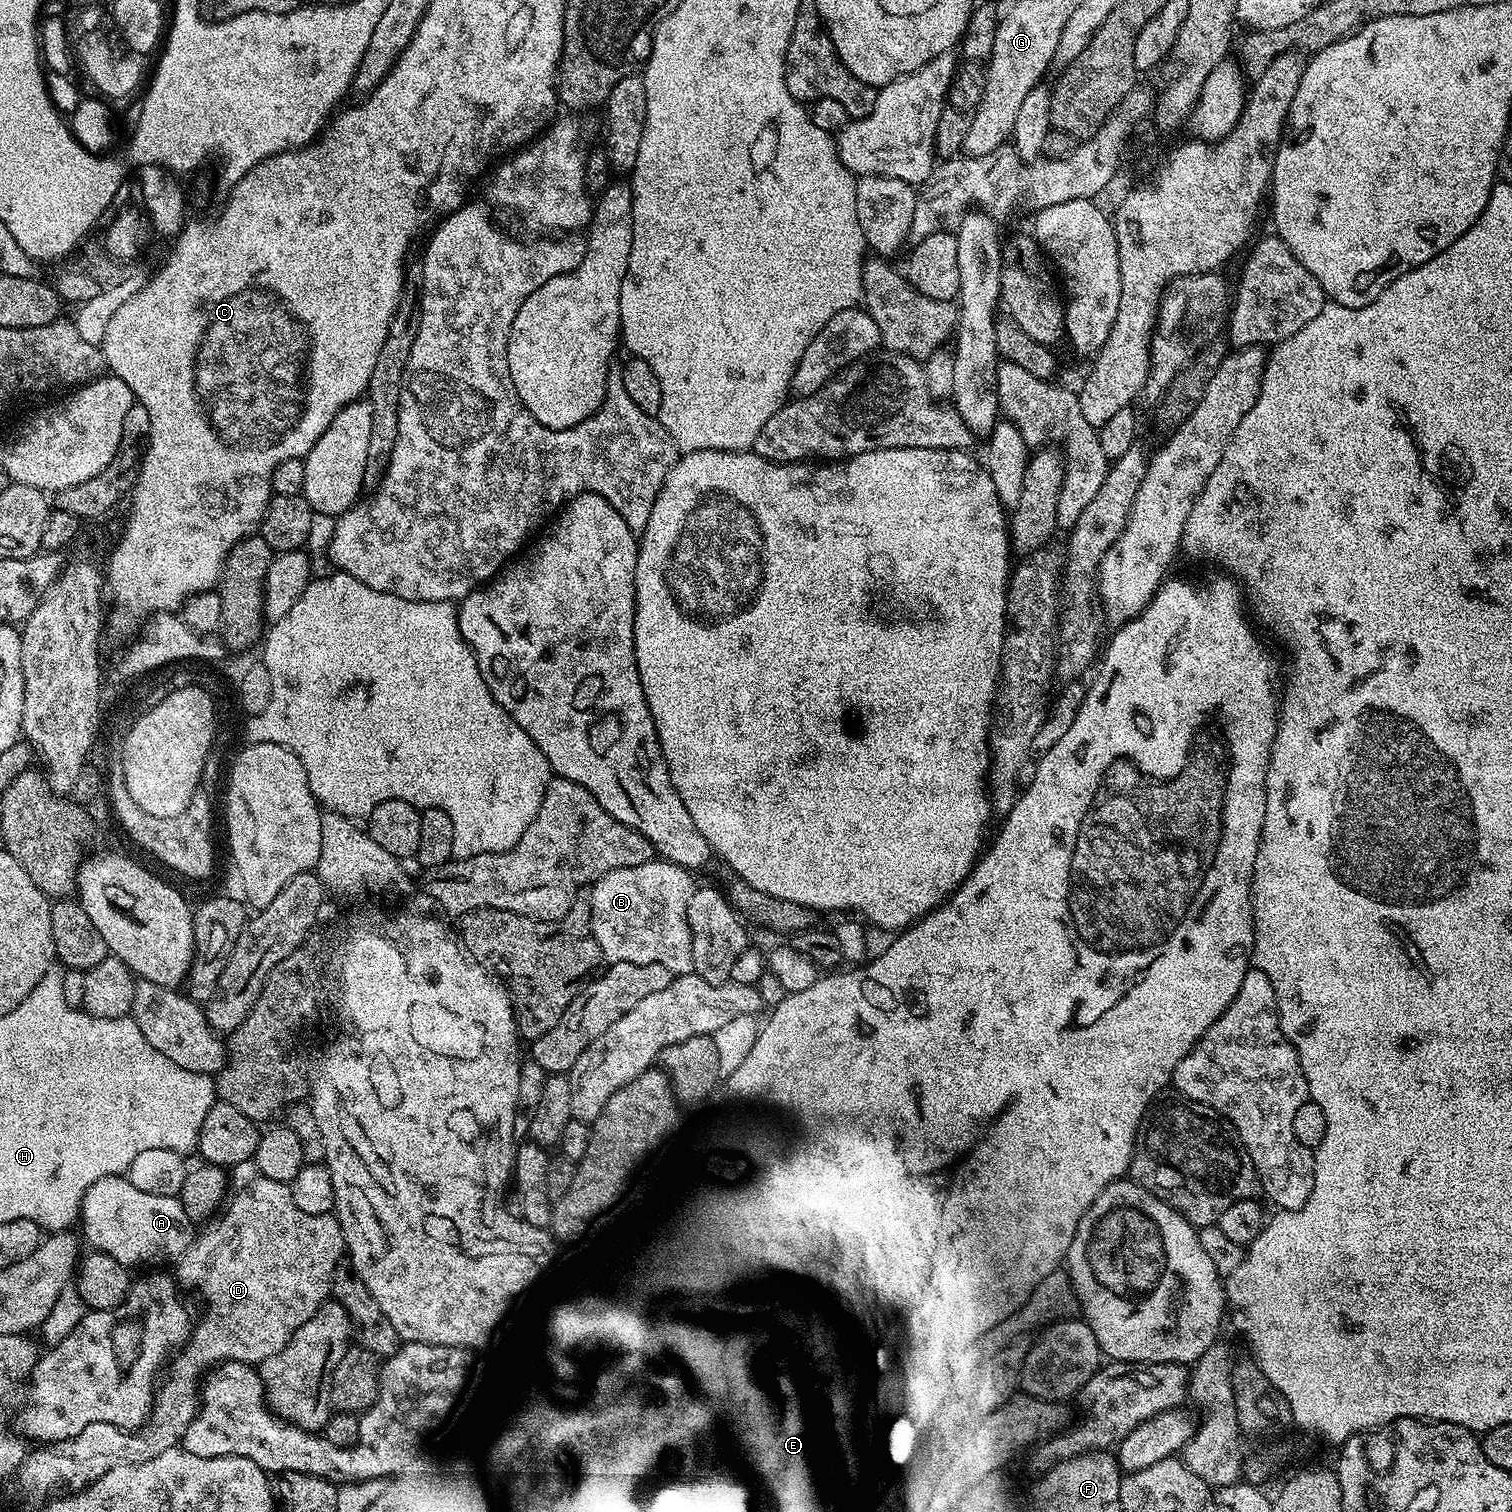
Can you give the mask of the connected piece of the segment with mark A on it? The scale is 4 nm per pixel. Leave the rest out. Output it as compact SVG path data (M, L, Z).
M123 1175L104 1176L94 1182L84 1191L78 1205L78 1221L84 1227L84 1236L92 1243L91 1247L97 1252L105 1252L125 1266L179 1258L194 1239L192 1220L188 1216L191 1216L189 1209L176 1196L146 1194L146 1190L138 1190L138 1186L134 1186Z

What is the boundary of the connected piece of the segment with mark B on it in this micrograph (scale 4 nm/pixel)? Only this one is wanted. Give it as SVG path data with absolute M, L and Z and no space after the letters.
M653 858L646 861L645 864L638 866L626 866L625 868L616 868L613 872L607 872L605 876L600 877L591 885L592 897L590 903L592 905L592 934L598 946L600 947L600 955L605 961L617 964L618 962L638 962L639 964L661 964L666 966L666 970L670 970L673 974L688 974L692 972L692 951L690 950L690 926L688 925L688 907L690 906L690 898L694 894L694 890L698 887L697 881L692 881L693 873L689 869L672 864L663 858Z

